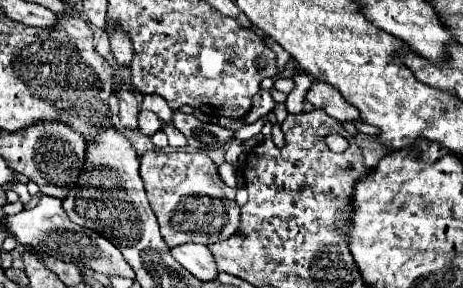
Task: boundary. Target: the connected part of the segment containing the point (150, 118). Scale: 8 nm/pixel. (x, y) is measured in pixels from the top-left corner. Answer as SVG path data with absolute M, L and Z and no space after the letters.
M147 110L139 112L139 130L145 136L153 136L155 132L159 132L159 128L161 128L161 120L157 118L157 114L147 112Z

